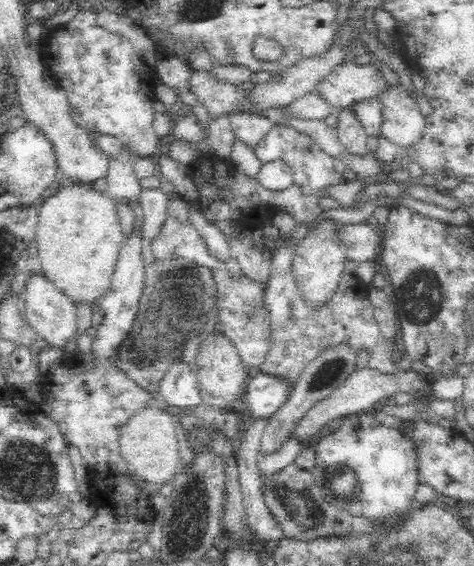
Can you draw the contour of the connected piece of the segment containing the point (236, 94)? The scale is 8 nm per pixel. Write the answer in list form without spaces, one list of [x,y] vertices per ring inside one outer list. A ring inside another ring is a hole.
[[[194,72],[190,82],[191,91],[204,101],[210,120],[218,119],[225,111],[232,111],[237,105],[245,102],[246,91],[239,91],[230,84],[220,84],[207,74]]]

